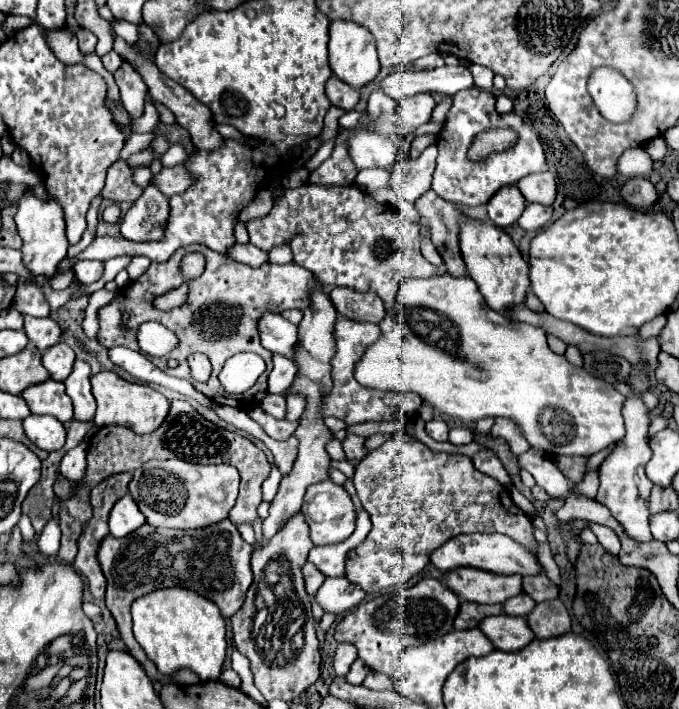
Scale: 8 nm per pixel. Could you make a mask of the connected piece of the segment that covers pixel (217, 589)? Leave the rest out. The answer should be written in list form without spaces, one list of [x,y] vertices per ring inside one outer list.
[[[228,520],[200,530],[166,530],[144,524],[126,538],[108,536],[102,540],[98,550],[98,560],[108,580],[106,606],[112,612],[124,644],[130,648],[130,654],[142,664],[142,668],[152,680],[160,680],[164,684],[172,682],[170,678],[160,676],[156,666],[146,658],[144,650],[134,640],[130,604],[136,598],[154,592],[158,588],[182,586],[202,596],[208,596],[220,606],[222,616],[230,618],[242,608],[246,592],[252,584],[252,572],[250,572],[252,550],[254,548],[242,540],[236,526]]]

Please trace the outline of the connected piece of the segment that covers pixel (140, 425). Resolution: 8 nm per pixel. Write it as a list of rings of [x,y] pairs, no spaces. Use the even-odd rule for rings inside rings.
[[[100,372],[92,376],[92,392],[98,404],[96,416],[94,416],[94,422],[98,428],[108,424],[120,424],[120,426],[132,428],[136,434],[150,434],[156,428],[160,428],[164,422],[164,416],[168,416],[170,402],[166,400],[164,394],[156,392],[154,388],[146,384],[126,382],[114,372]]]

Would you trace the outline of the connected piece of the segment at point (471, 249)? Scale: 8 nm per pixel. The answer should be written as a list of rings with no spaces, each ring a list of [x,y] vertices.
[[[466,218],[460,226],[460,252],[468,268],[468,276],[478,284],[480,294],[484,296],[486,304],[496,310],[504,312],[510,304],[520,304],[526,298],[530,288],[528,278],[528,262],[522,258],[520,250],[512,242],[512,238],[498,226],[488,224],[484,220]]]

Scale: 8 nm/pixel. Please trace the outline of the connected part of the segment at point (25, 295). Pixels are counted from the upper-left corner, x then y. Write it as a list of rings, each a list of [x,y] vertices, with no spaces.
[[[24,284],[16,290],[16,296],[14,296],[14,308],[20,312],[20,314],[34,314],[34,316],[48,316],[50,314],[50,308],[44,300],[40,288],[32,286],[32,284]]]

